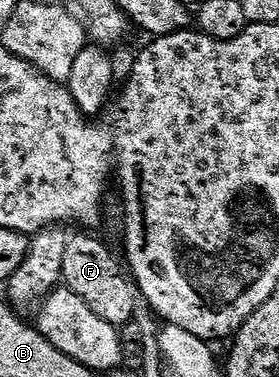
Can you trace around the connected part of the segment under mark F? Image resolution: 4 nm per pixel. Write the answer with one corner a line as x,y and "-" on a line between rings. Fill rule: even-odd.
70,235
67,255
63,258
63,284
79,294
79,298
83,298
83,302
87,302
87,306
99,314
99,318
118,326
133,323
137,289
127,275
118,253
116,256
99,237

